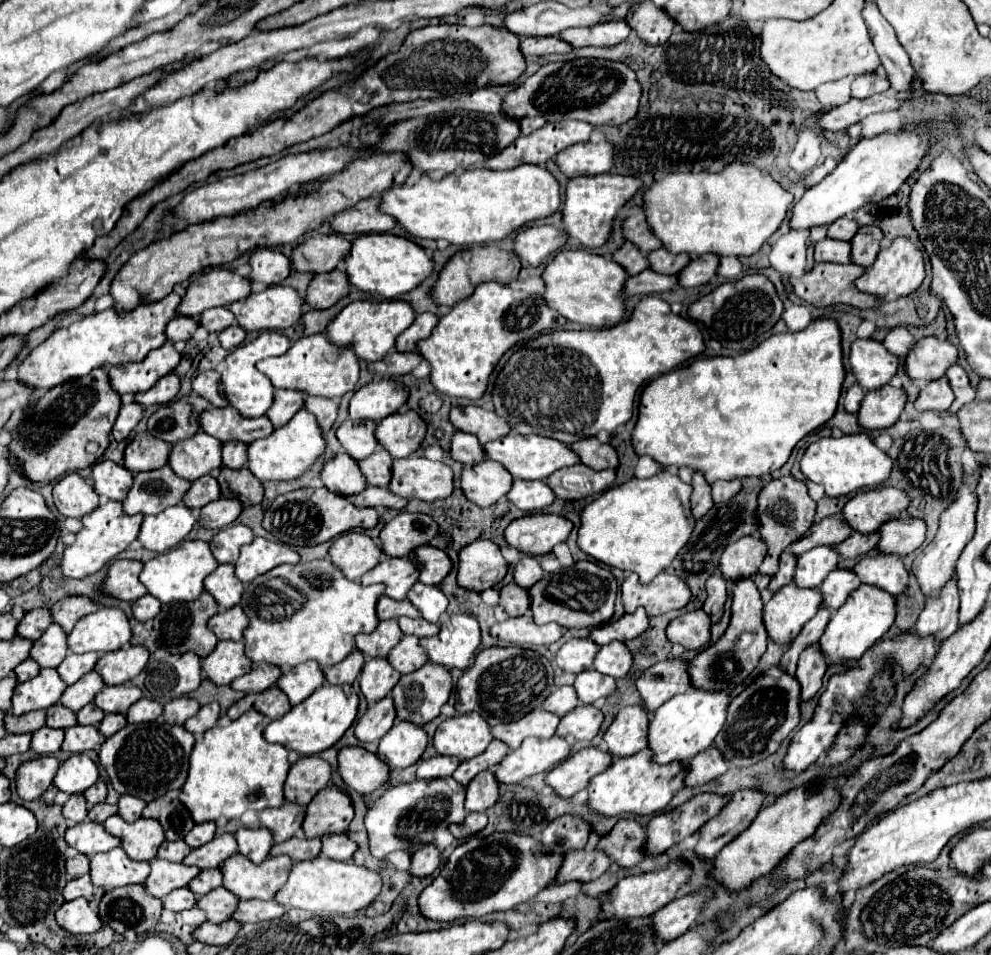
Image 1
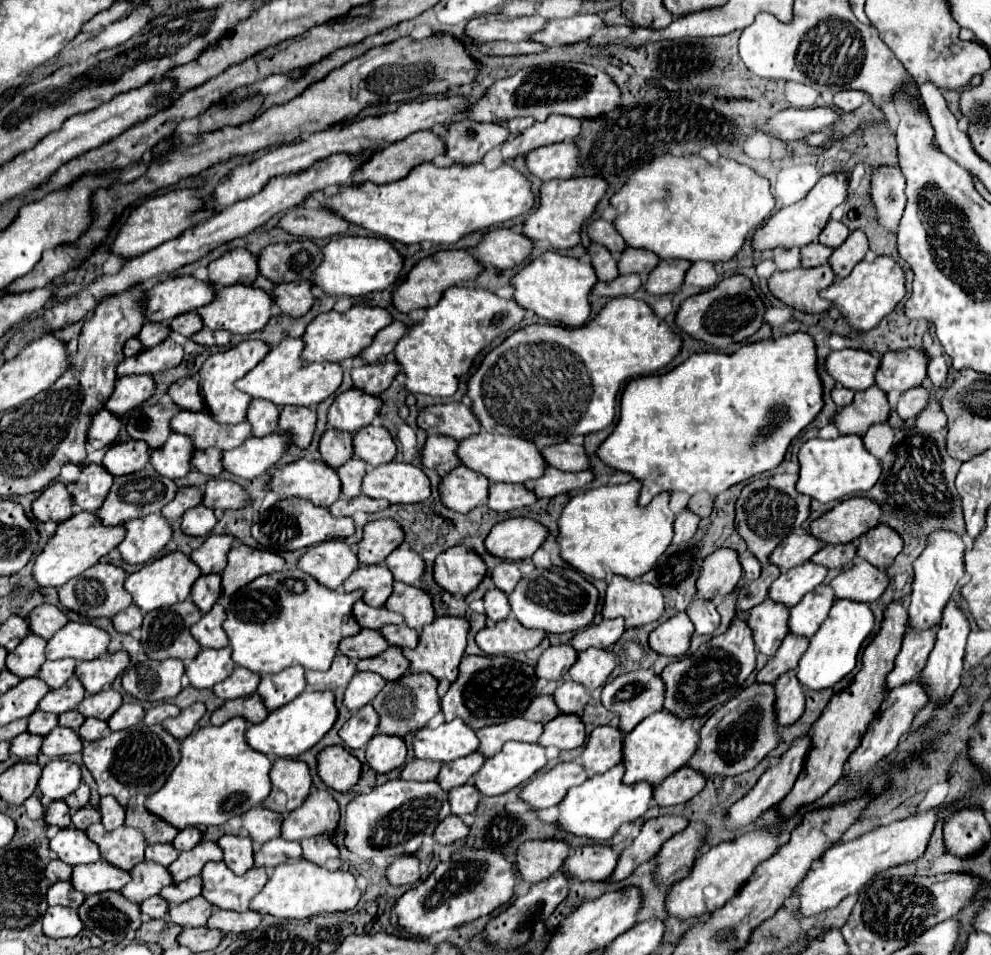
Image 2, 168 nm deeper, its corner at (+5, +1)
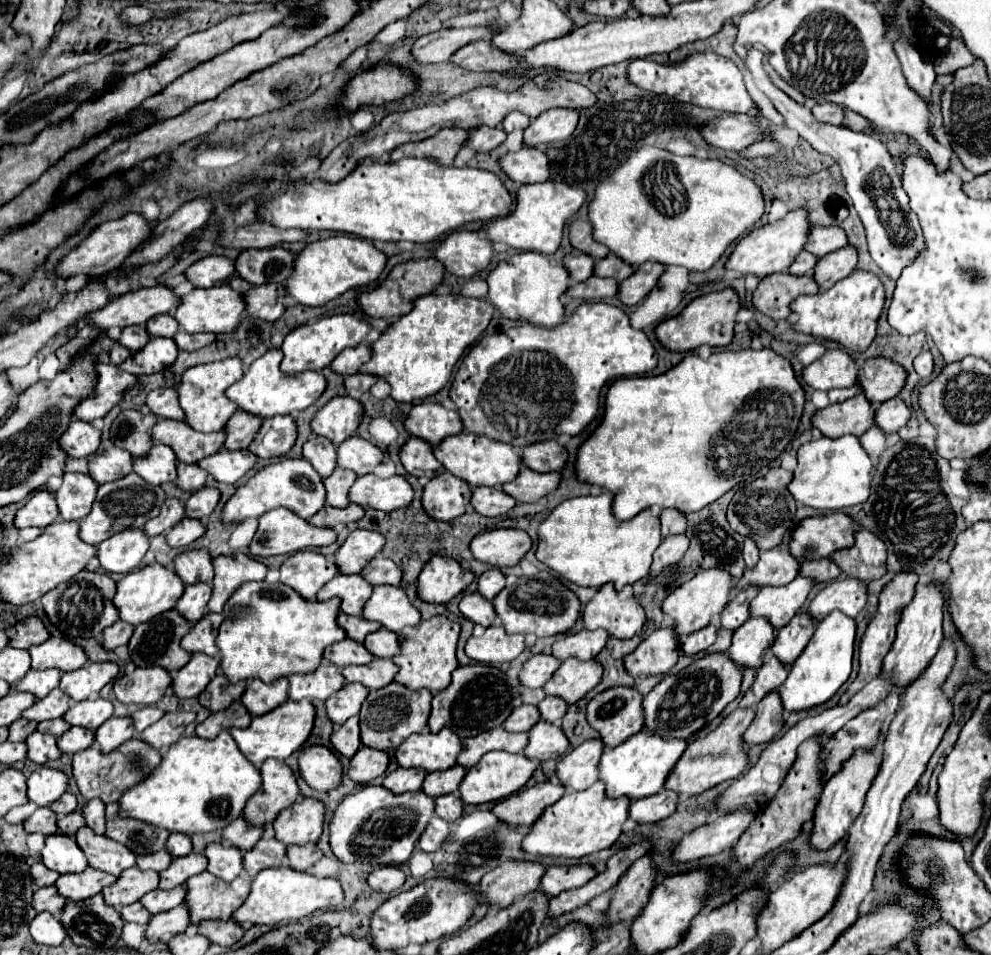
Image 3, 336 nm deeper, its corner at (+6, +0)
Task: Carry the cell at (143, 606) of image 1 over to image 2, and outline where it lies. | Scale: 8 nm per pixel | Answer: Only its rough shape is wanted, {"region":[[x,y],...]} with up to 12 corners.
{"region":[[132,604],[112,618],[114,628],[130,634],[142,626],[144,614]]}

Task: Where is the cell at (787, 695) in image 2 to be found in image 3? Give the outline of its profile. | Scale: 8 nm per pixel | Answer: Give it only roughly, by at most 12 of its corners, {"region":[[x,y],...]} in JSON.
{"region":[[779,693],[757,705],[745,745],[769,743],[783,727]]}

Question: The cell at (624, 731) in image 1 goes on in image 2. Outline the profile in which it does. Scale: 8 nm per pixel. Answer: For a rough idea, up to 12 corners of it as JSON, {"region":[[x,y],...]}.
{"region":[[598,726],[580,756],[590,776],[622,760],[624,734]]}

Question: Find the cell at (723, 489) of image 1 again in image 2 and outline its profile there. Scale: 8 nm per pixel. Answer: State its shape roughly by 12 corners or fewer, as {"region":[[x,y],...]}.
{"region":[[698,492],[688,508],[700,518],[710,516],[716,496]]}

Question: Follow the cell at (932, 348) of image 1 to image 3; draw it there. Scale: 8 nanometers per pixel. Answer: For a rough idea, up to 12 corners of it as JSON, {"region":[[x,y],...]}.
{"region":[[867,359],[857,383],[873,405],[893,399],[907,371],[889,359]]}

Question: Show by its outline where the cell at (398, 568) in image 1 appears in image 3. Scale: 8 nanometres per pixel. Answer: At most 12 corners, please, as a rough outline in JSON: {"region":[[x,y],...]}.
{"region":[[337,575],[317,601],[341,599],[341,611],[359,615],[373,587],[361,575]]}

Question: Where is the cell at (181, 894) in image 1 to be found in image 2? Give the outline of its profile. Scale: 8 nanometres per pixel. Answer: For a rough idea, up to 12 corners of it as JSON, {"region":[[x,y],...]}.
{"region":[[162,896],[142,902],[142,912],[150,918],[166,918],[168,904]]}

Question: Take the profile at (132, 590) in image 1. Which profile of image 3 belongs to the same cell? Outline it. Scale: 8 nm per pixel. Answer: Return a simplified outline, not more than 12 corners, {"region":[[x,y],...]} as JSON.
{"region":[[81,571],[41,597],[67,639],[99,639],[119,615],[115,581]]}

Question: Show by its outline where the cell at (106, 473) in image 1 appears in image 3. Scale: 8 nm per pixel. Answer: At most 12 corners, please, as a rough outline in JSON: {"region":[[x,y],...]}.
{"region":[[65,473],[53,495],[63,521],[89,515],[97,483],[83,473]]}

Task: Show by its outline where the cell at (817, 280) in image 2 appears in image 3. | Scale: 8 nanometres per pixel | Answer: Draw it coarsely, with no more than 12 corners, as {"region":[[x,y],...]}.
{"region":[[773,273],[753,291],[753,307],[773,321],[791,315],[789,303],[813,295],[811,275]]}

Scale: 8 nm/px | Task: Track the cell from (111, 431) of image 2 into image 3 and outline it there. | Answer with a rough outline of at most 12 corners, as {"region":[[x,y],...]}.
{"region":[[79,419],[61,435],[69,457],[97,451],[101,431]]}

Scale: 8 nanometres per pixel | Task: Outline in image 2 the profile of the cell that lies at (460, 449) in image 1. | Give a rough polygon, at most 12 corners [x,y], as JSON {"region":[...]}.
{"region":[[428,432],[422,462],[450,472],[460,464],[458,440]]}

